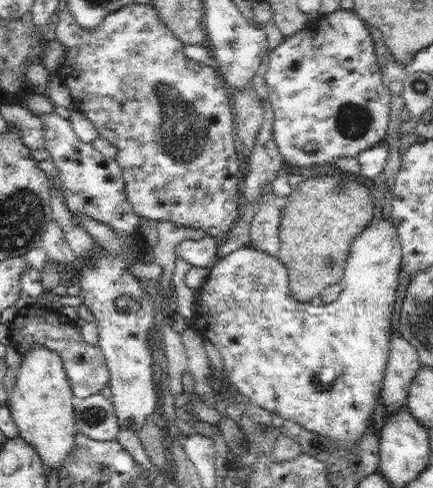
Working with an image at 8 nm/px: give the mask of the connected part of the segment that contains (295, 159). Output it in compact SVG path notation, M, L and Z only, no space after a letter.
M340 8L308 22L306 28L299 30L288 38L284 38L281 44L269 50L268 58L270 62L268 62L268 70L265 74L265 84L268 99L274 112L274 125L272 126L274 127L274 141L284 158L285 164L290 164L296 170L301 167L334 164L334 158L356 158L358 154L386 138L390 124L392 94L389 90L389 85L383 79L378 59L376 59L376 52L374 51L374 42L366 28L366 22L354 10Z

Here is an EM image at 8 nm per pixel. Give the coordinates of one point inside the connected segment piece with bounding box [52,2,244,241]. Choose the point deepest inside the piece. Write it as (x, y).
(170, 118)

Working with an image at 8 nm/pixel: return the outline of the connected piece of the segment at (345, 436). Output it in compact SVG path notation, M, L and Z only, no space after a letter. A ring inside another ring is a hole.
M383 218L368 224L362 233L358 235L351 244L350 253L345 264L344 274L340 282L340 294L334 302L324 303L323 306L312 307L310 302L298 301L289 286L287 266L277 257L266 252L260 252L256 248L247 245L239 248L224 257L220 257L209 269L208 276L193 296L193 318L192 326L201 334L202 338L216 346L223 357L224 374L229 378L232 386L240 395L247 396L251 402L260 405L264 410L276 413L283 419L292 419L300 423L302 427L319 435L328 435L330 439L336 439L342 445L352 445L360 437L368 432L368 423L374 421L374 410L376 407L377 395L382 390L386 365L388 364L390 335L392 334L393 321L397 315L399 305L398 287L401 274L402 251L398 229L390 218Z

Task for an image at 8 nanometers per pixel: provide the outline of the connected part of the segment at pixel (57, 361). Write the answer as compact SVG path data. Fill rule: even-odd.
M34 343L29 352L21 354L22 362L20 362L20 368L16 370L16 384L12 391L8 392L6 404L9 406L12 418L18 427L19 436L36 449L44 466L60 470L64 459L72 451L74 435L76 435L77 430L73 410L74 396L63 367L62 358L53 350L44 345L38 345L38 343Z

